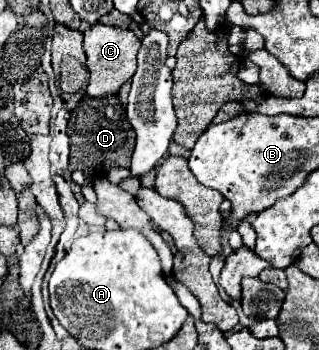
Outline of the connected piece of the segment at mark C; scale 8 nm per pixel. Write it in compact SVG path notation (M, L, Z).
M93 24L89 30L83 32L85 36L85 54L87 54L87 68L89 68L89 86L87 96L89 98L107 98L115 96L119 88L131 80L137 68L137 52L139 52L139 38L131 30L123 30L117 26L107 24Z

